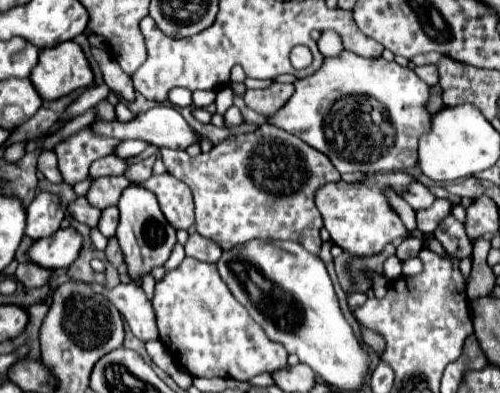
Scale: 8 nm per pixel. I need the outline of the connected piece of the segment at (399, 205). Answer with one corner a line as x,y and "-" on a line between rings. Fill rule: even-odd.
386,189
386,195
390,204
394,209
396,209
399,217
402,217
402,221
404,221
406,229
408,229
408,231
414,231
414,229
416,229
416,213
414,213
414,209
394,193
392,189

